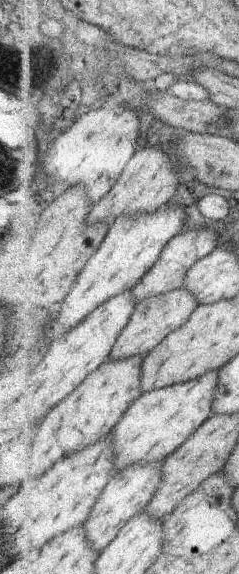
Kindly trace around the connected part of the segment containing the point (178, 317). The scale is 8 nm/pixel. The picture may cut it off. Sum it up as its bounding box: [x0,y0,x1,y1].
[110,287,200,360]

